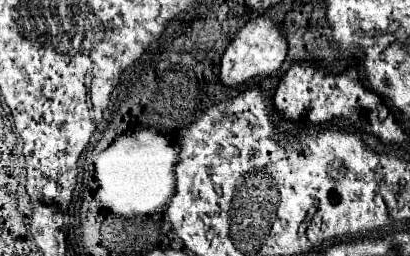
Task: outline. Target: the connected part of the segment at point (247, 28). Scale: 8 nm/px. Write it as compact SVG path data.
M269 17L251 19L243 27L239 27L239 31L235 33L233 41L229 43L229 47L221 59L221 81L227 87L235 87L253 77L267 77L281 67L285 57L287 57L285 33Z

